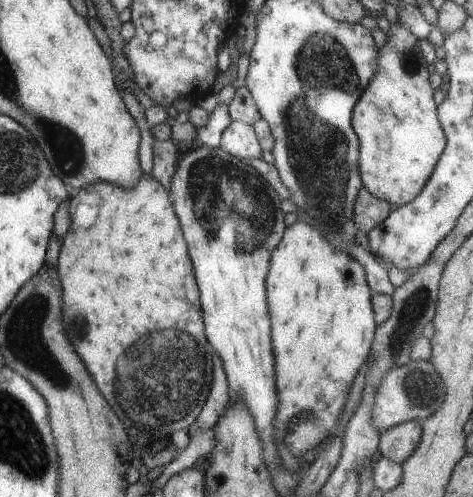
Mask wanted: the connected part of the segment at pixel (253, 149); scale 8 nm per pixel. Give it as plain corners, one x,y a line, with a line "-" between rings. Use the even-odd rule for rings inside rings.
238,120
231,121
224,130
220,147
228,154
245,161
250,158
261,158
263,152
252,125

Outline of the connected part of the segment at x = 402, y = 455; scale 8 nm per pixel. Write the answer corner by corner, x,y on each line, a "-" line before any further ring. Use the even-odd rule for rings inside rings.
409,420
384,429
378,441
379,456
404,464
420,444
422,427
421,420

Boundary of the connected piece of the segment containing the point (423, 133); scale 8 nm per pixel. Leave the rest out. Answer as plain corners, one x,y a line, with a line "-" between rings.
402,20
390,24
390,29
385,34
388,40
384,46
378,48
378,70
353,106
350,126
359,138
359,171
363,186
372,196
399,207
414,200
422,192
446,148
447,140
438,120
435,88
430,84
429,64
419,48
420,40
402,24

